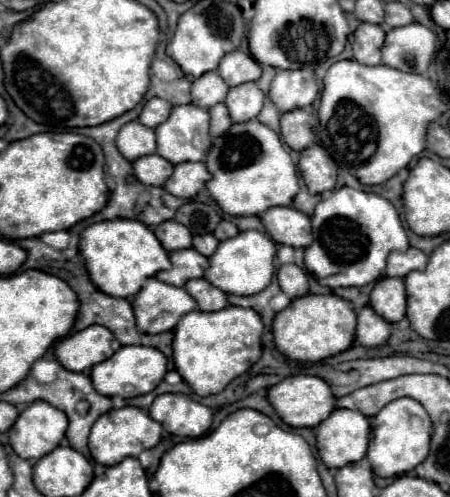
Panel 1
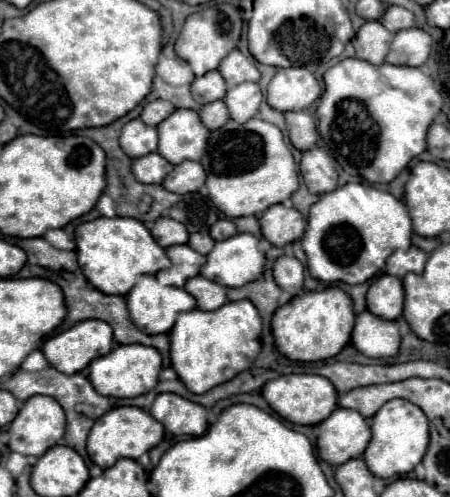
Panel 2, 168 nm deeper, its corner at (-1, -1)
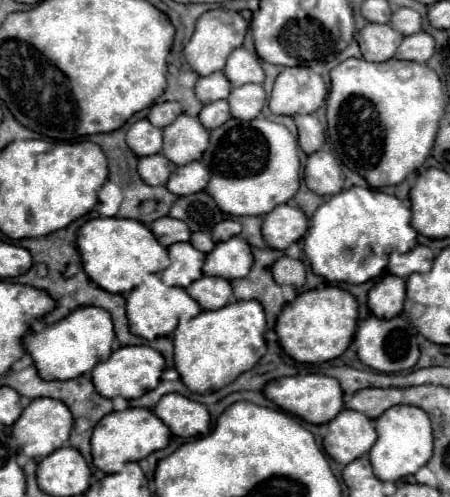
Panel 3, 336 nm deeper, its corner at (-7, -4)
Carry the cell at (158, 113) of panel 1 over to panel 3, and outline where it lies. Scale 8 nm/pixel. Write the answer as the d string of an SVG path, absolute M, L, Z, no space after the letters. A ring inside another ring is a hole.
M166 101L166 103L158 103L158 105L152 105L150 107L150 113L148 113L148 121L156 127L166 127L170 125L178 115L182 113L182 105L176 103L176 101Z

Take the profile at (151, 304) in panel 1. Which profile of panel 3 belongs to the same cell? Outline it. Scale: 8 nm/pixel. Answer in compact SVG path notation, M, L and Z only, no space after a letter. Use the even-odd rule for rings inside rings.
M148 275L142 285L132 289L126 297L126 315L130 321L130 329L134 335L144 339L156 339L156 337L170 337L178 325L178 319L184 317L196 317L200 313L200 305L188 297L184 289L168 287L160 281L158 275Z

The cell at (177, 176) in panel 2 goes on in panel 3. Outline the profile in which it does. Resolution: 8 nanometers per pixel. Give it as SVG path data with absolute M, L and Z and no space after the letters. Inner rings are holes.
M192 161L188 165L176 167L176 171L172 173L172 177L166 183L166 187L174 195L180 195L180 197L204 191L206 185L208 185L208 169L204 169L204 165L200 161Z

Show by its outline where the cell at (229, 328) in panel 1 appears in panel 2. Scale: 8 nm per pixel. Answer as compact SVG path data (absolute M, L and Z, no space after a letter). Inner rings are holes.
M250 300L226 302L218 310L190 310L176 318L170 330L170 360L172 368L194 394L204 394L214 386L232 380L242 370L248 370L260 354L262 318Z

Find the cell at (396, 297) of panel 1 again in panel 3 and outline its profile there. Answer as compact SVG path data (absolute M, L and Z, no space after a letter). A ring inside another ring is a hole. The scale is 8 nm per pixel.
M384 275L368 293L368 307L376 317L398 317L406 299L406 281L396 275Z

